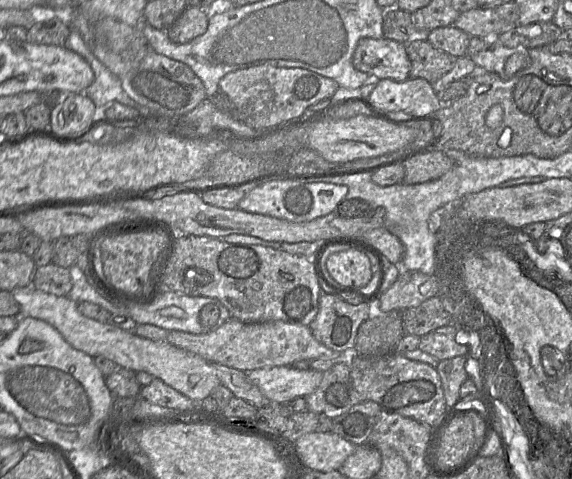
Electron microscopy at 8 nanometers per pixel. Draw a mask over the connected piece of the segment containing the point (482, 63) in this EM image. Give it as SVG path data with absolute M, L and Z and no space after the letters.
M497 37L488 40L488 46L485 50L471 56L471 60L476 65L476 73L496 73L501 78L504 76L505 62L513 54L522 54L524 57L524 69L531 64L529 49L525 47L509 48L497 42Z

